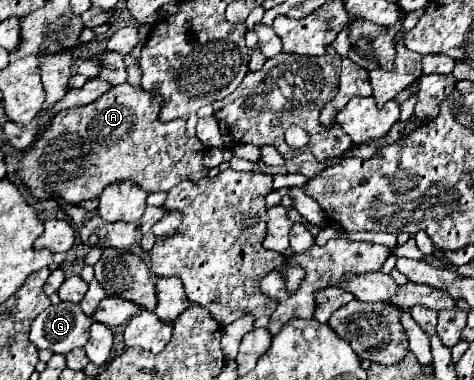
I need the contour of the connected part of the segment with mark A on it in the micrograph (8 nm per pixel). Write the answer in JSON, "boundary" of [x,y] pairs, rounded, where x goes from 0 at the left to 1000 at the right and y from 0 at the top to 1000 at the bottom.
{"boundary":[[[272,218],[243,224],[213,261],[158,282],[146,292],[124,292],[108,324],[108,334],[65,376],[65,387],[49,403],[40,429],[40,466],[65,497],[65,513],[78,524],[133,524],[141,534],[171,534],[179,524],[205,524],[213,503],[243,476],[285,476],[310,508],[323,503],[357,503],[386,471],[420,476],[437,466],[437,445],[428,439],[428,376],[420,366],[395,361],[395,313],[369,313],[357,324],[340,324],[331,313],[340,292],[340,250],[314,250],[302,229],[281,229]]]}

